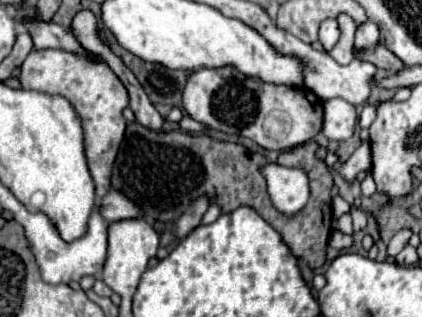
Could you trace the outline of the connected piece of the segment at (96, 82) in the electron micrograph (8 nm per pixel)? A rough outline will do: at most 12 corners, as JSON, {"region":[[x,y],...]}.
{"region":[[34,49],[22,89],[62,95],[84,127],[102,199],[130,97],[106,63]]}

